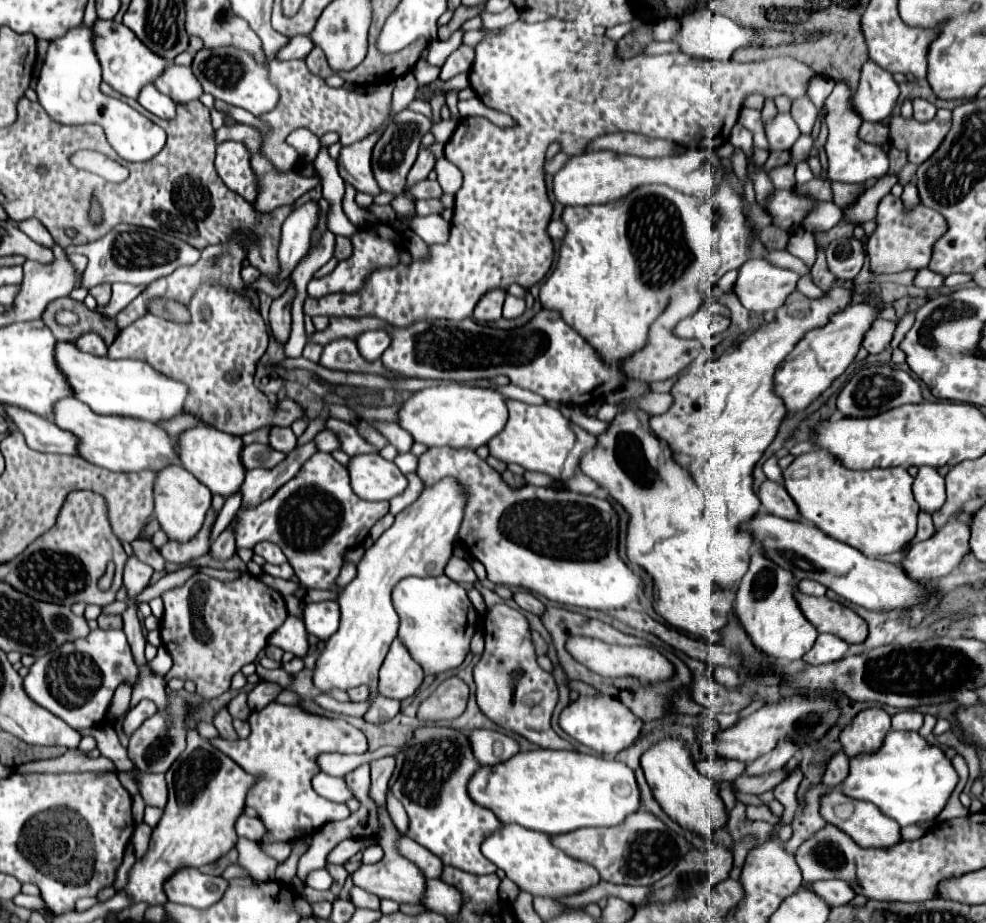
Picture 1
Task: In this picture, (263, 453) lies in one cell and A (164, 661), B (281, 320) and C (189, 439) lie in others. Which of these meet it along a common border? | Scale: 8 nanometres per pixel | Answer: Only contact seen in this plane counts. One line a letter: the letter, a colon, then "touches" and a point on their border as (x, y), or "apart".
A: apart
B: apart
C: touches (241, 460)

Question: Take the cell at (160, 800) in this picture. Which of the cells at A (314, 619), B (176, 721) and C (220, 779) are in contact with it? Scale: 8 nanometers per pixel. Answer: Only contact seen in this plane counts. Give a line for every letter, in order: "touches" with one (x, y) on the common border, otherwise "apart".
A: apart
B: touches (149, 771)
C: touches (167, 790)

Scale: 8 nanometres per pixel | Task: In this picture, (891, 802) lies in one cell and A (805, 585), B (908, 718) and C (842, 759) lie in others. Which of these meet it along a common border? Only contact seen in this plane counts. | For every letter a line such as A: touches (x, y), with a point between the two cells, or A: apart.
A: apart
B: touches (904, 730)
C: touches (847, 773)

